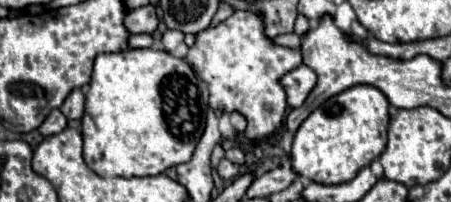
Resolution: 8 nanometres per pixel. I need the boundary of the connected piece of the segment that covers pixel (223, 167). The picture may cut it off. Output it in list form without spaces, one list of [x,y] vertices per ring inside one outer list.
[[[226,158],[218,164],[218,168],[216,168],[216,170],[218,170],[218,174],[220,174],[220,178],[222,178],[222,180],[230,180],[230,178],[234,178],[234,176],[238,174],[238,166],[236,166],[236,164],[232,164],[232,162],[230,162],[230,160],[226,160]]]

